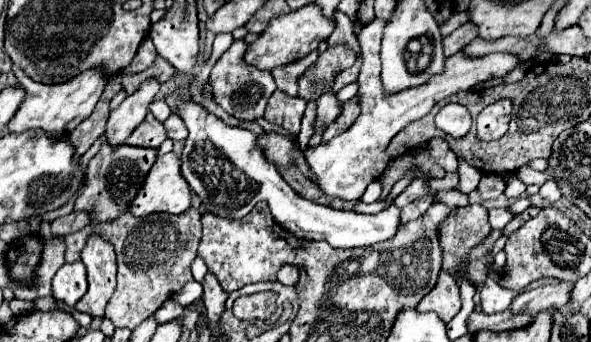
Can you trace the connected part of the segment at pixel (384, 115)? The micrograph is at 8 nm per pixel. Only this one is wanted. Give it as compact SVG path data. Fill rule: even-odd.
M378 17L368 23L360 33L358 41L362 47L362 69L358 77L358 93L356 97L360 99L360 115L354 121L354 125L334 137L328 143L320 143L318 147L308 147L304 151L304 157L310 167L310 181L318 185L326 195L338 197L344 201L356 201L362 197L364 189L368 183L380 179L384 169L388 167L390 157L386 155L388 141L404 129L408 123L424 117L438 101L458 93L466 91L482 81L494 79L494 77L504 77L510 69L514 69L520 59L516 59L510 53L490 53L484 57L466 57L462 53L452 55L444 63L444 71L434 75L428 83L414 87L414 89L404 89L400 93L384 93L382 81L380 81L380 41L382 41L382 31L384 31L384 21Z

